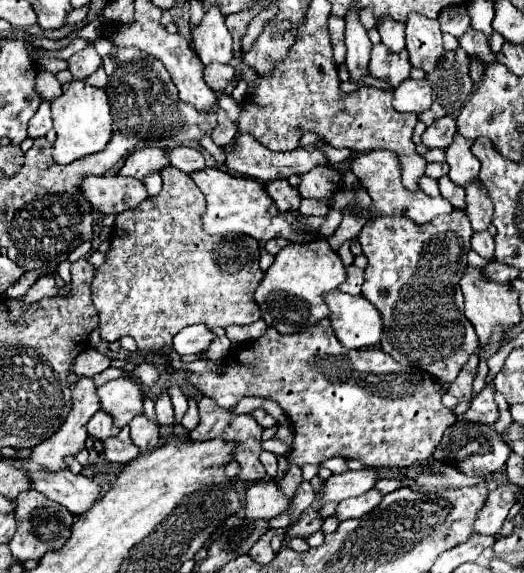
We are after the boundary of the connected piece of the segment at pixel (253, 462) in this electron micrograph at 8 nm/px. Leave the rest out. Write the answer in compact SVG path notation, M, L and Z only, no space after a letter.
M204 397L198 401L198 411L200 411L200 425L190 431L190 437L194 441L206 441L206 439L224 439L224 441L240 441L234 453L234 459L240 463L242 471L238 475L238 479L242 481L260 481L266 477L264 465L260 463L260 453L262 453L262 427L250 417L250 415L238 415L234 417L230 411L224 411L222 407L216 407L216 403L212 403L212 399Z

